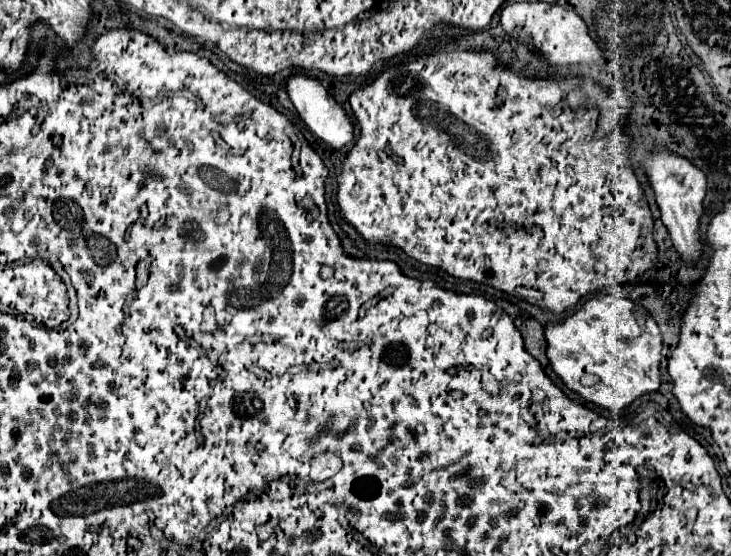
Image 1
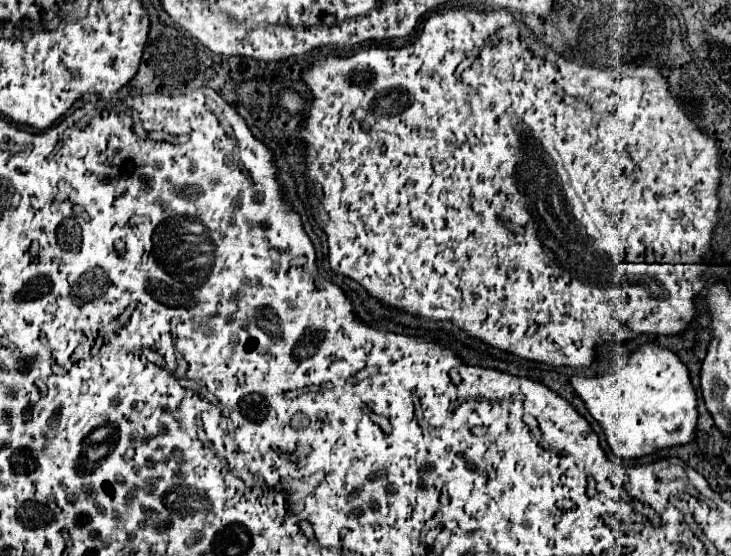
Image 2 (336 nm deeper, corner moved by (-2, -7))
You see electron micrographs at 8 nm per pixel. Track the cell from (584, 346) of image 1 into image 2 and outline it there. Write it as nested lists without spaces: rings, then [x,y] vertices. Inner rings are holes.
[[[646,342],[646,344],[636,346],[628,356],[628,366],[622,366],[622,368],[612,370],[602,376],[574,374],[570,378],[570,384],[572,384],[574,392],[584,400],[592,418],[606,432],[607,443],[614,455],[620,456],[622,460],[640,458],[658,448],[686,444],[694,438],[698,412],[696,412],[696,390],[690,382],[688,368],[678,358],[678,354],[674,354],[672,350],[668,350],[656,342]]]

